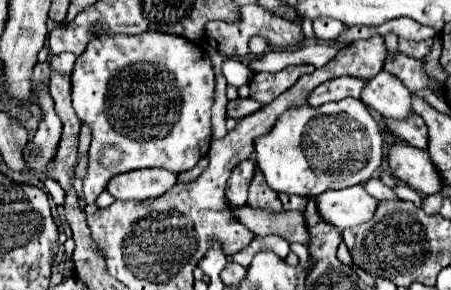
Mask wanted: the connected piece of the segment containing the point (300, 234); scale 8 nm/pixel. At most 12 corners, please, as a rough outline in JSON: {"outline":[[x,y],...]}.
{"outline":[[249,206],[237,220],[255,236],[277,234],[309,246],[301,212],[267,212]]}

